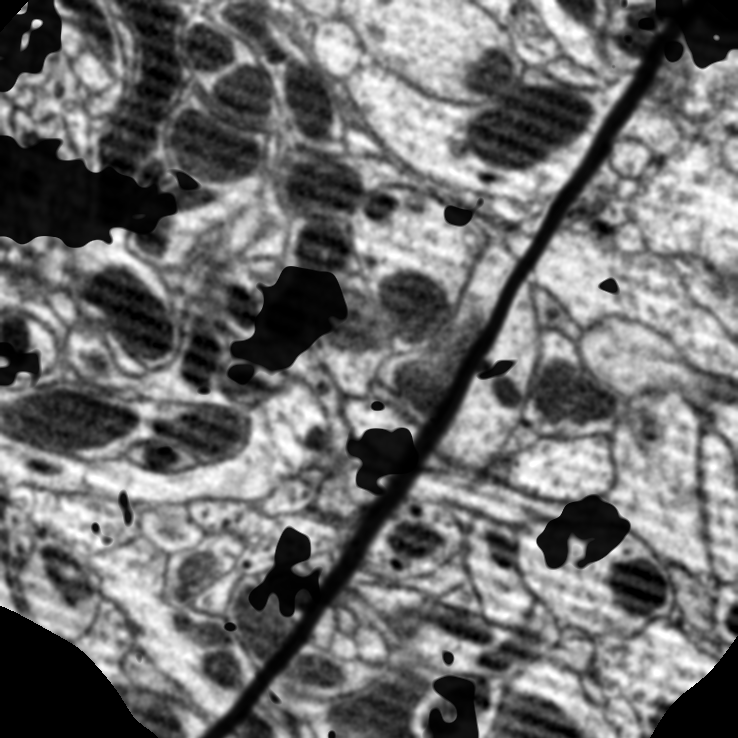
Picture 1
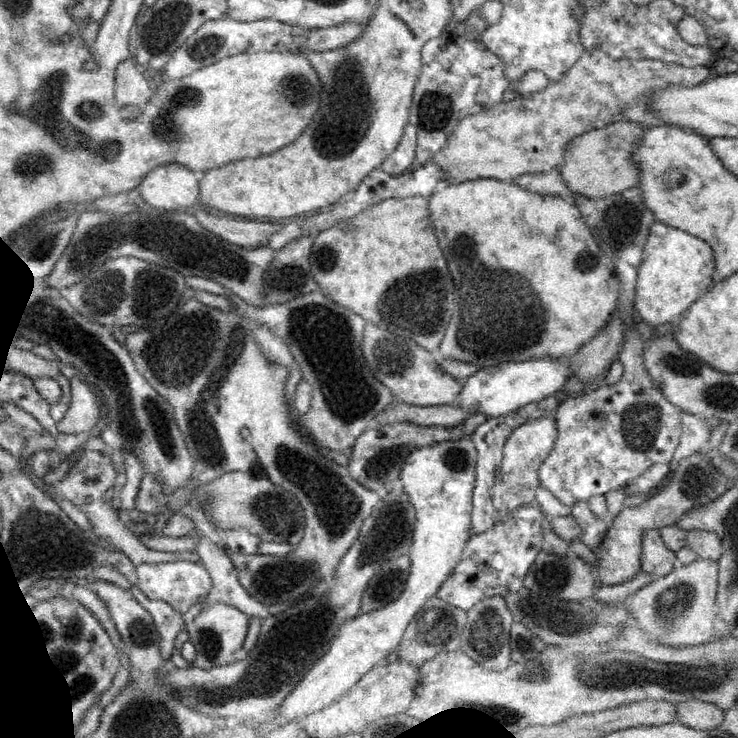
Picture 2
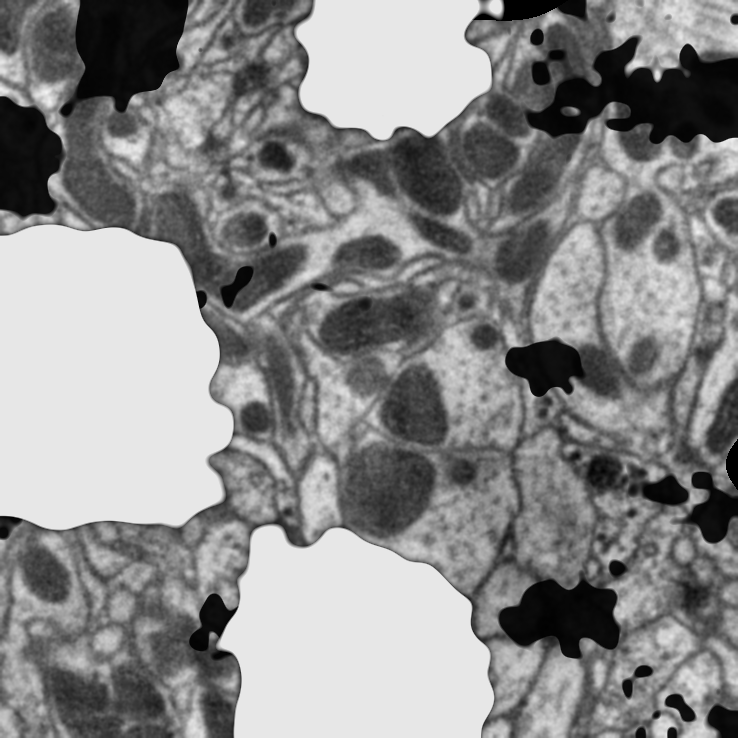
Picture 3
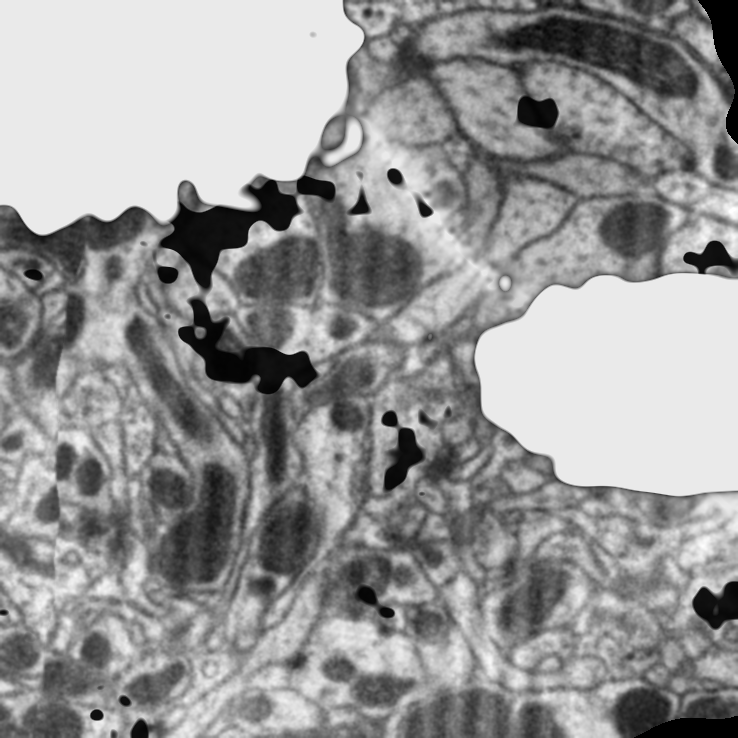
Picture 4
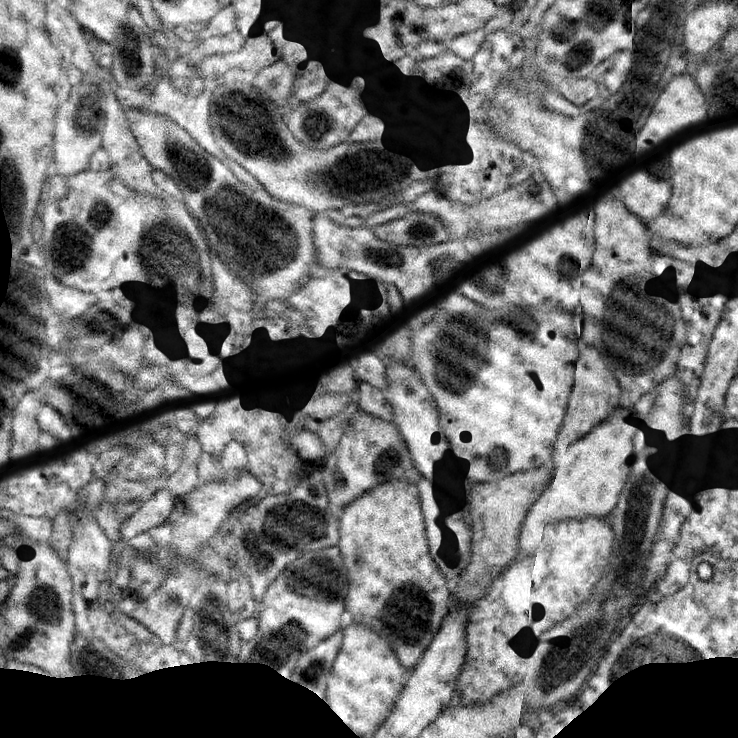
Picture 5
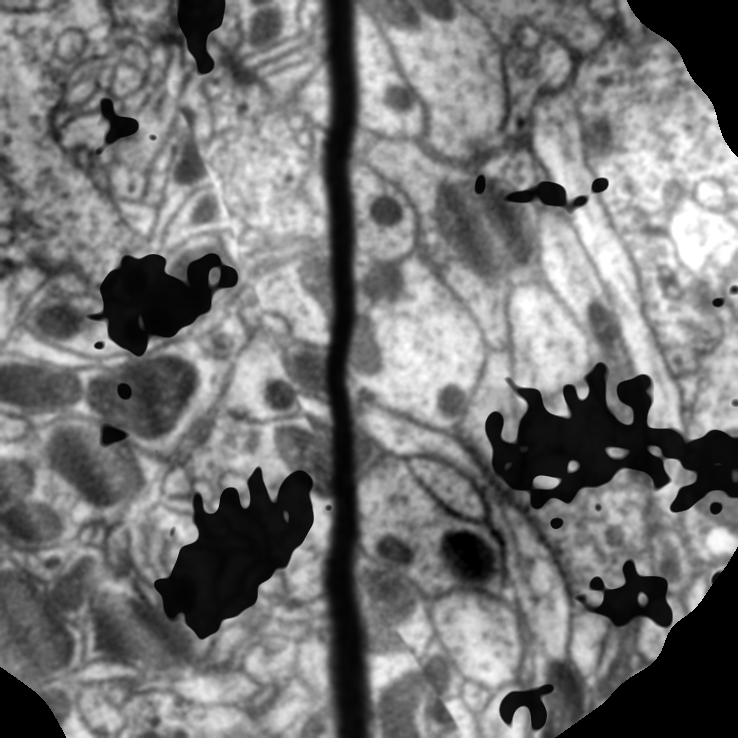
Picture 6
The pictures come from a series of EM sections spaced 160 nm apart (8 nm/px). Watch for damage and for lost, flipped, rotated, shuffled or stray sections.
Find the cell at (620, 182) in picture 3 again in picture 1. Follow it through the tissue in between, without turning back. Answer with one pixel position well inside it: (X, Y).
(338, 49)

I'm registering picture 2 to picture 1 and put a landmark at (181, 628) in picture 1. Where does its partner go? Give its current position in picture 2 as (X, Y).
(522, 684)

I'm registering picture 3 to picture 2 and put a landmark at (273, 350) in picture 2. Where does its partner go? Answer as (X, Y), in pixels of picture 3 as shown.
(401, 258)

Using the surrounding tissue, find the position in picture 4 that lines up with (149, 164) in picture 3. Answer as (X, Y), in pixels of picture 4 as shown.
(129, 600)

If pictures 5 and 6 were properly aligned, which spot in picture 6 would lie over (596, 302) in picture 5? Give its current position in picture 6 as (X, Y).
(439, 239)

